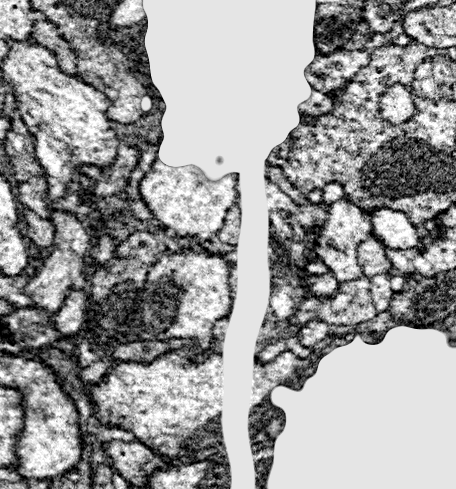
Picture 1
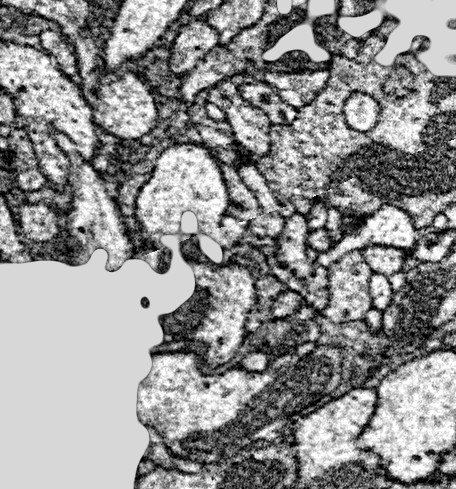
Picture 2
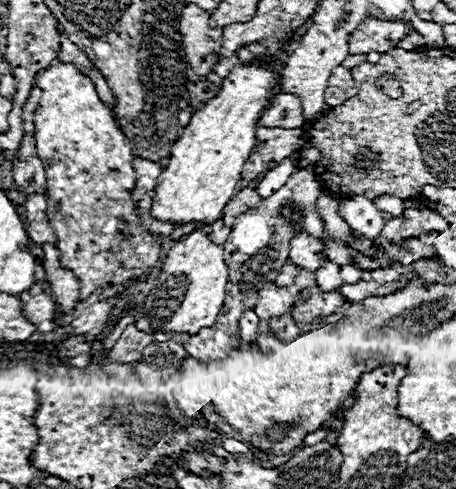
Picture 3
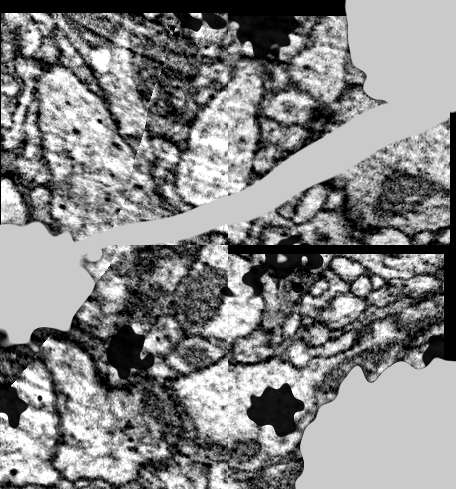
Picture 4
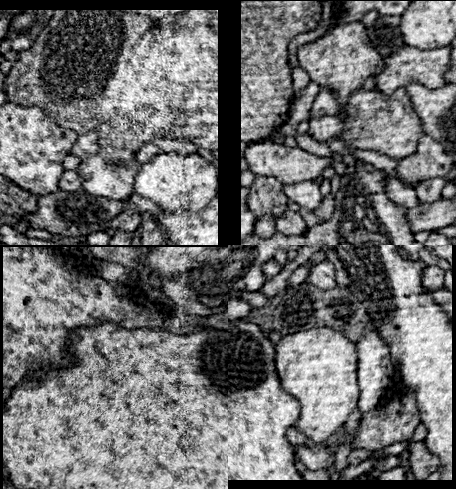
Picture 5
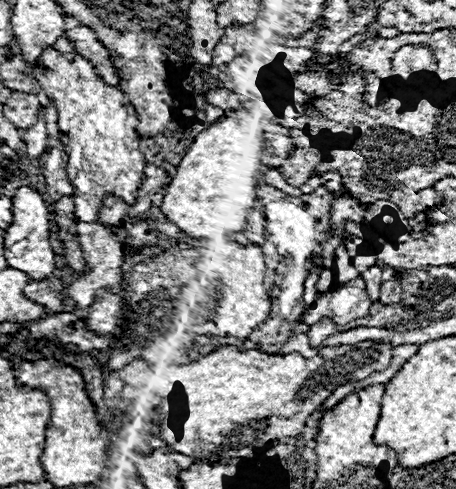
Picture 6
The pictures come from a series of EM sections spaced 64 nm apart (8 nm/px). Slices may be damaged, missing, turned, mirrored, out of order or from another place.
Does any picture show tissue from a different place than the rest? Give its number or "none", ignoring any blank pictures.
5

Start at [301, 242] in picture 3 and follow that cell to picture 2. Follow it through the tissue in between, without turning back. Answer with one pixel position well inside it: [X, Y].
[385, 261]

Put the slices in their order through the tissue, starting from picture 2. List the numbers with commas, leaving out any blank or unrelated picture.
2, 1, 6, 4, 3

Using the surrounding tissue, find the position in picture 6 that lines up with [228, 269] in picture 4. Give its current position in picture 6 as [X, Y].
[239, 254]

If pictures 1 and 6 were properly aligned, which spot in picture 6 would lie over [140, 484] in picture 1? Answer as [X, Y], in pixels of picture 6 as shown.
[158, 488]

